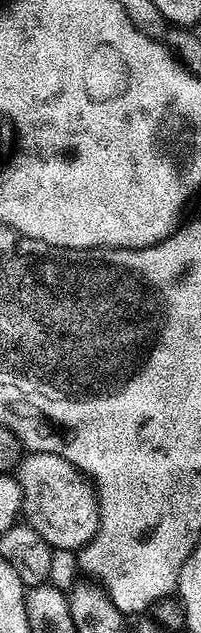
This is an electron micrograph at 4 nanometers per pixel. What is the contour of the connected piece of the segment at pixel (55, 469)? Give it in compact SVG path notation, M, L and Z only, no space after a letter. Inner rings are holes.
M35 451L27 454L16 469L22 487L22 507L25 522L30 524L52 548L79 552L93 541L101 524L98 512L98 491L88 476L56 453Z

